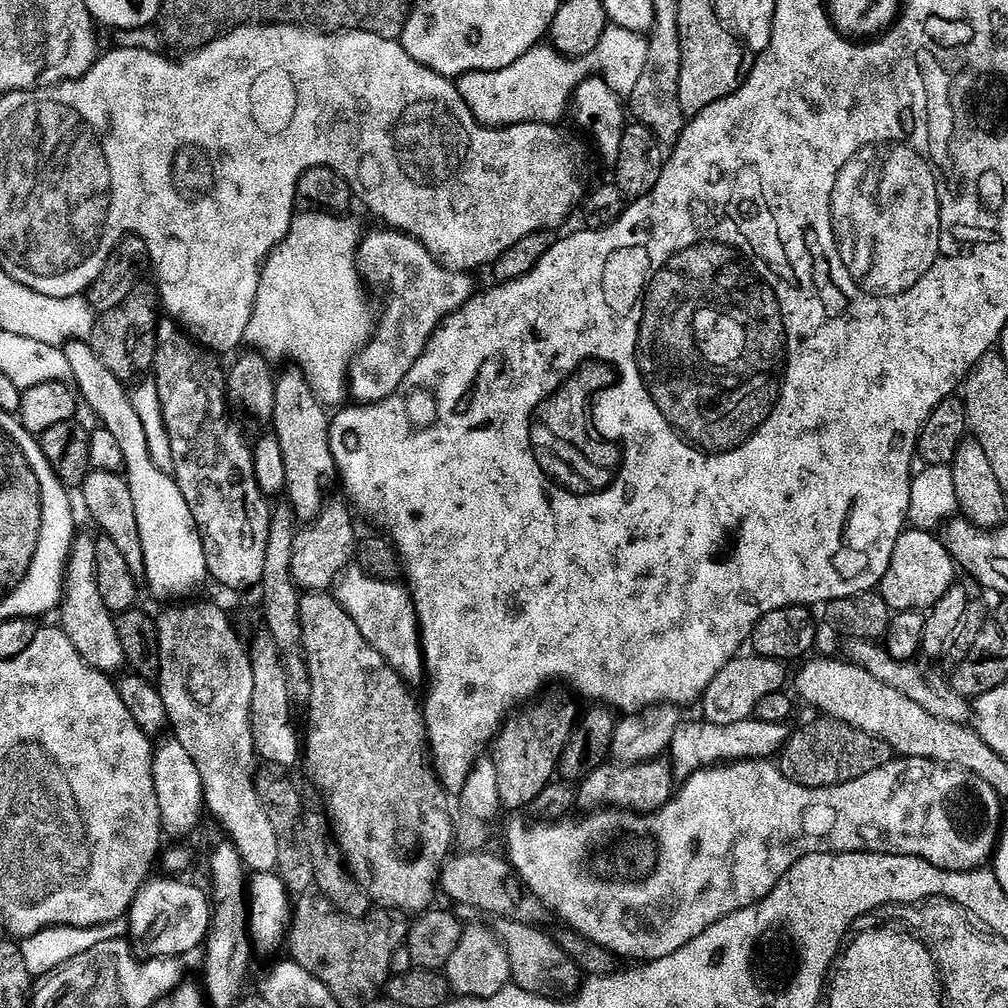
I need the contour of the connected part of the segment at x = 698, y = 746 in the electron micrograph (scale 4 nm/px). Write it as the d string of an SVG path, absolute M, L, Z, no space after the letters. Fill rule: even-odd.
M756 719L743 720L726 726L707 722L699 723L685 723L674 734L670 756L673 756L680 764L720 766L725 762L739 762L741 760L767 761L783 749L790 735L789 729L786 730L787 727L783 723L771 724Z

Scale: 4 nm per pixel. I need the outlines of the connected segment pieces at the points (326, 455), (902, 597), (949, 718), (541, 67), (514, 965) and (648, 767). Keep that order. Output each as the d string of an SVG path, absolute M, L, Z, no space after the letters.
M281 373L276 381L276 415L274 434L280 439L286 462L286 496L296 512L299 523L311 526L324 509L328 487L337 479L332 453L332 422L330 412L314 396L301 375Z
M909 527L898 538L890 566L882 578L878 594L893 613L931 610L954 586L958 565L948 553L943 539L931 531Z
M849 639L845 644L848 645L845 646L843 655L847 663L858 665L862 670L866 670L866 674L878 678L878 682L898 690L898 694L906 694L906 698L910 698L910 702L914 702L917 706L922 706L926 714L951 724L967 725L973 719L974 708L969 697L953 690L945 677L943 680L936 672L923 672L918 666L919 663L896 660L888 653L887 647L870 640Z
M537 46L531 48L518 62L498 70L500 76L493 76L491 72L467 72L464 79L459 77L458 87L466 106L474 114L476 120L492 120L492 128L500 128L500 120L516 120L519 124L550 124L559 125L564 111L569 111L570 101L580 84L589 79L590 74L583 71L583 67L575 64L572 59L560 55L552 46Z
M500 920L498 926L500 926L499 939L502 941L504 949L508 951L510 958L511 983L515 987L535 996L549 998L571 993L577 987L578 971L575 962L560 949L559 943L555 939L552 941L546 933L539 932L539 927L530 924L517 924L510 920Z
M657 758L646 764L602 763L598 770L590 773L579 785L579 807L588 808L584 810L600 810L607 806L612 810L627 810L637 814L659 812L661 808L668 805L677 787L671 770L663 764L664 762L663 759Z

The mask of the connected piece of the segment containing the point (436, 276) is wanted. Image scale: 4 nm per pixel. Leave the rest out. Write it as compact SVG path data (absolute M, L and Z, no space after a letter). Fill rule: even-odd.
M383 230L384 232L370 231L363 237L359 250L359 269L364 282L369 289L374 290L374 268L378 276L377 293L383 294L392 286L394 294L398 296L402 318L404 314L410 314L406 320L392 320L396 328L390 328L390 320L378 320L375 335L367 344L367 348L359 354L358 359L350 371L350 392L357 396L361 405L377 405L386 401L386 394L398 386L398 380L407 379L406 370L412 370L415 366L414 358L418 358L418 352L422 351L422 344L426 343L426 336L434 326L440 312L446 312L457 304L462 308L462 302L468 302L474 295L471 275L468 272L450 271L442 267L435 257L413 236L406 236L395 230ZM436 296L436 300L432 300ZM442 298L442 304L438 302Z

